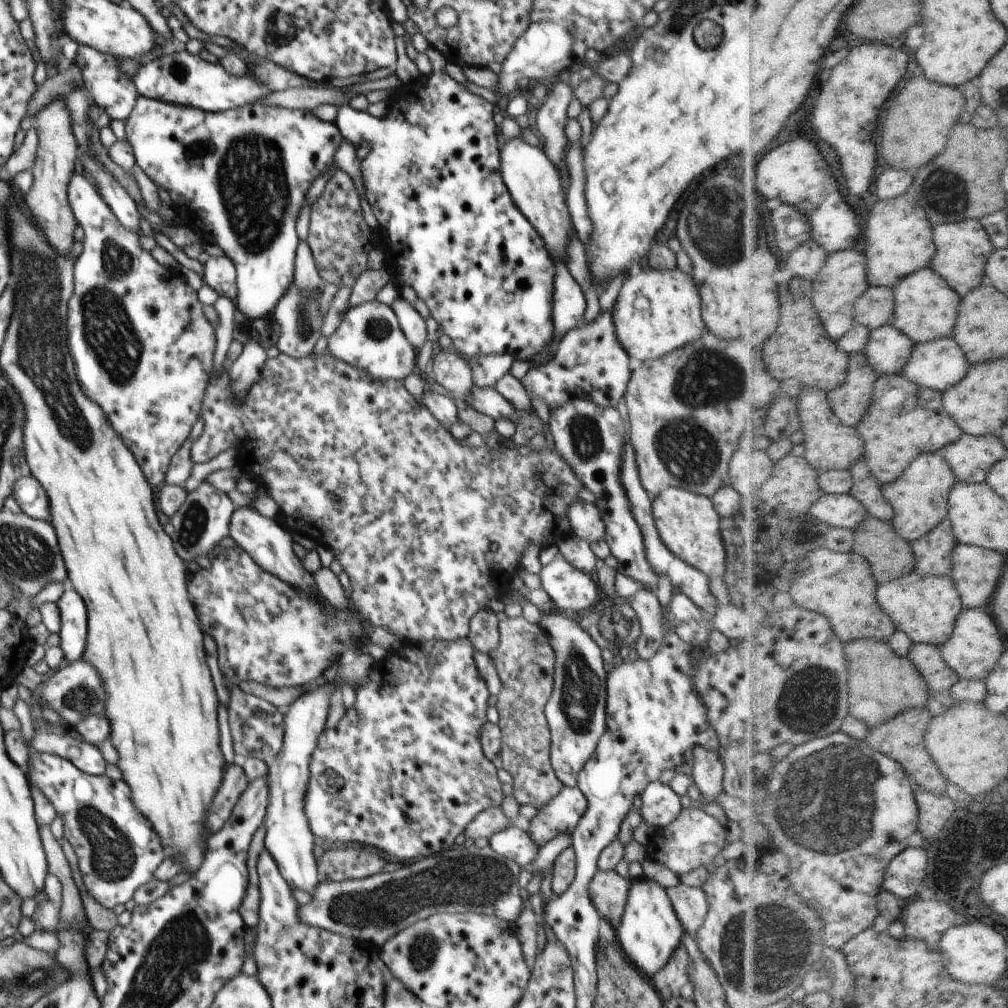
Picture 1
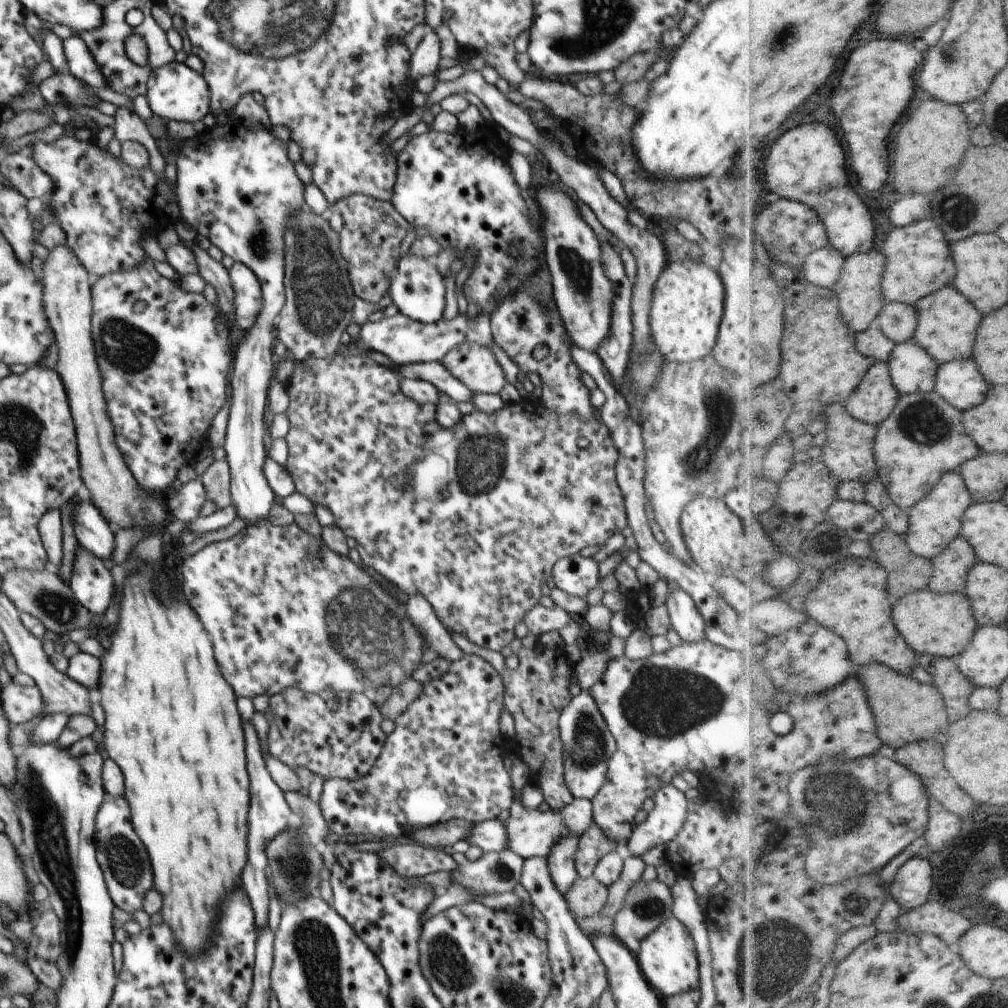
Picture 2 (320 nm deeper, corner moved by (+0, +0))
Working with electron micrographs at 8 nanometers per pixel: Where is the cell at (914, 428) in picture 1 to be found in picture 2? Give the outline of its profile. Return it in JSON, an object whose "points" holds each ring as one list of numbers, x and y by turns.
{"points":[[938,391,902,396,895,412,879,427,875,450,879,476,889,488,894,502,898,506,901,506,905,511,914,509,935,492,936,486,948,473,960,472,962,465,966,465,968,461,978,458,983,453,980,445,968,432,964,422,965,411,954,406]]}

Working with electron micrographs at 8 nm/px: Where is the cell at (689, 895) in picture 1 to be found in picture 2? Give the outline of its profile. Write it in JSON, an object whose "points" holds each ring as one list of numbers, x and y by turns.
{"points":[[640,880,634,883,626,895,623,907,613,917,612,934,624,944,628,936,636,938,639,942,645,939,652,930,656,930,661,923,673,916,673,896,671,887,660,881,645,882]]}

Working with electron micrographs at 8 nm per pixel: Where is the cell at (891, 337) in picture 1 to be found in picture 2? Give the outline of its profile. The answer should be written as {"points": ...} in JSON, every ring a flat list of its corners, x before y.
{"points":[[916,340,898,345,890,364,902,396,936,391,942,364]]}

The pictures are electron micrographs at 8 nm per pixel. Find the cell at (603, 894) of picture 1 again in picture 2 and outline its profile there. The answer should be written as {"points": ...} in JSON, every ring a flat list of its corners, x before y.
{"points":[[578,877,568,889,565,899,574,918,588,918,598,914,606,904,608,887,596,878]]}

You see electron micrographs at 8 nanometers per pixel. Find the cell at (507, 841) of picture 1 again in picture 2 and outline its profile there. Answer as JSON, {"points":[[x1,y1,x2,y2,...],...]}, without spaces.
{"points":[[492,819,473,824,467,834,470,845,480,846,484,853,498,852,507,848,506,827,500,820]]}

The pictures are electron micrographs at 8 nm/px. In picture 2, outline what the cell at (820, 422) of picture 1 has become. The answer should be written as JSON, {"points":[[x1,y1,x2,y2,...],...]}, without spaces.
{"points":[[836,403,828,410,828,440,823,447,821,459,827,462,831,471,843,482,862,481,865,485,880,478,877,465,876,445,879,426,857,419,844,403]]}

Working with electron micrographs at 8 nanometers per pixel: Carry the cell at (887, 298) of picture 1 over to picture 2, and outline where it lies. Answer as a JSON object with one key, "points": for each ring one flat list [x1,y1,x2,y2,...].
{"points":[[888,303,878,322,888,338,901,345,915,340,920,324,919,310,916,306,906,303]]}

